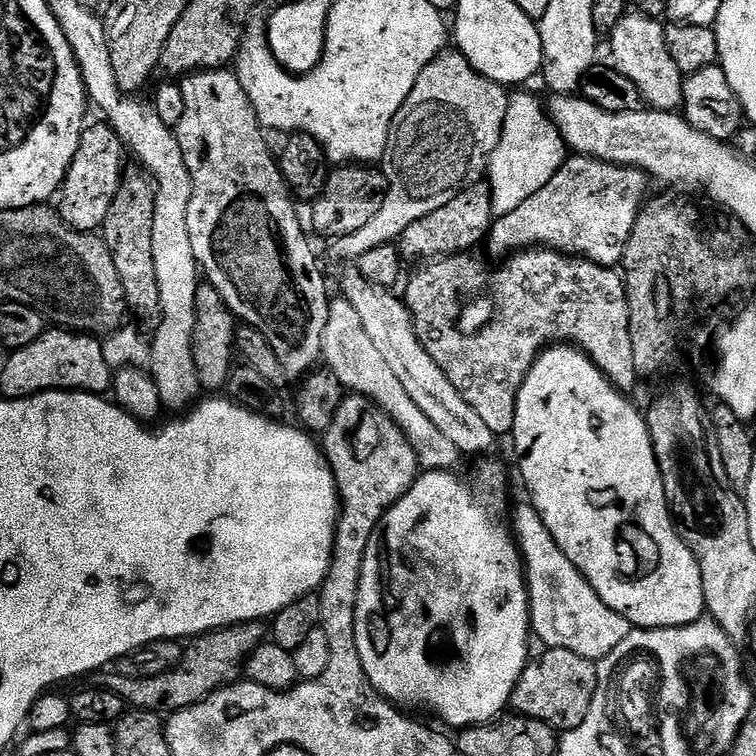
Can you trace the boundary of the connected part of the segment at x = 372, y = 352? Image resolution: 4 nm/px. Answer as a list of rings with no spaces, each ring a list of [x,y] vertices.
[[[347,298],[333,299],[328,306],[328,321],[323,334],[324,354],[323,363],[327,371],[336,375],[349,393],[370,398],[381,408],[396,425],[404,431],[412,449],[416,451],[416,457],[420,459],[421,469],[429,472],[450,472],[459,469],[462,454],[426,414],[422,414],[414,398],[406,394],[402,382],[398,382],[397,375],[383,354],[374,347],[370,334],[366,334],[366,326],[362,326],[362,318],[358,310]]]

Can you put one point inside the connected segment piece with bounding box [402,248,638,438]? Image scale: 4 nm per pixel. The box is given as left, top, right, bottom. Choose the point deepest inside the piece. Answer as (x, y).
(485, 326)

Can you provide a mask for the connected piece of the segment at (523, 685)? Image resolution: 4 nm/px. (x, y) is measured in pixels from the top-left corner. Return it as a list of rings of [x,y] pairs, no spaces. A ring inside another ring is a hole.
[[[548,648],[540,661],[529,663],[512,695],[510,704],[521,716],[529,716],[538,722],[546,722],[561,733],[567,734],[580,728],[590,714],[592,703],[600,687],[601,673],[595,660],[587,660],[574,650]]]

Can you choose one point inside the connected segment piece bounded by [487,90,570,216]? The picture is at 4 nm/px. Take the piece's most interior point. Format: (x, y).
(531, 150)

